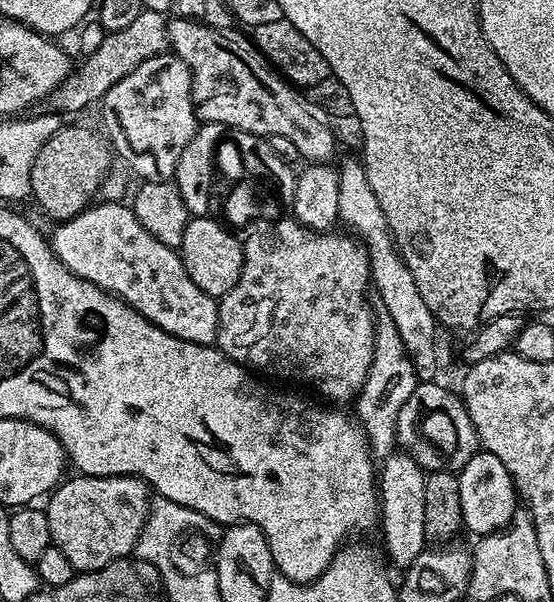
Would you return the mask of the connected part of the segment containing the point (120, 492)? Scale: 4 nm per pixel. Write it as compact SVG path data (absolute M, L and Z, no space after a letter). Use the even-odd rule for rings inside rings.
M81 474L80 476L73 476L77 478L66 477L64 481L58 485L57 489L48 495L47 501L49 506L44 507L45 515L47 516L47 524L49 525L49 541L52 545L59 548L59 552L63 552L63 556L67 556L67 560L71 560L74 571L84 572L87 570L98 570L104 566L109 566L112 562L120 562L128 559L130 555L137 549L137 541L145 527L145 521L149 515L149 504L151 501L151 490L146 483L139 478L134 478L132 474L124 474L123 476L87 476Z

